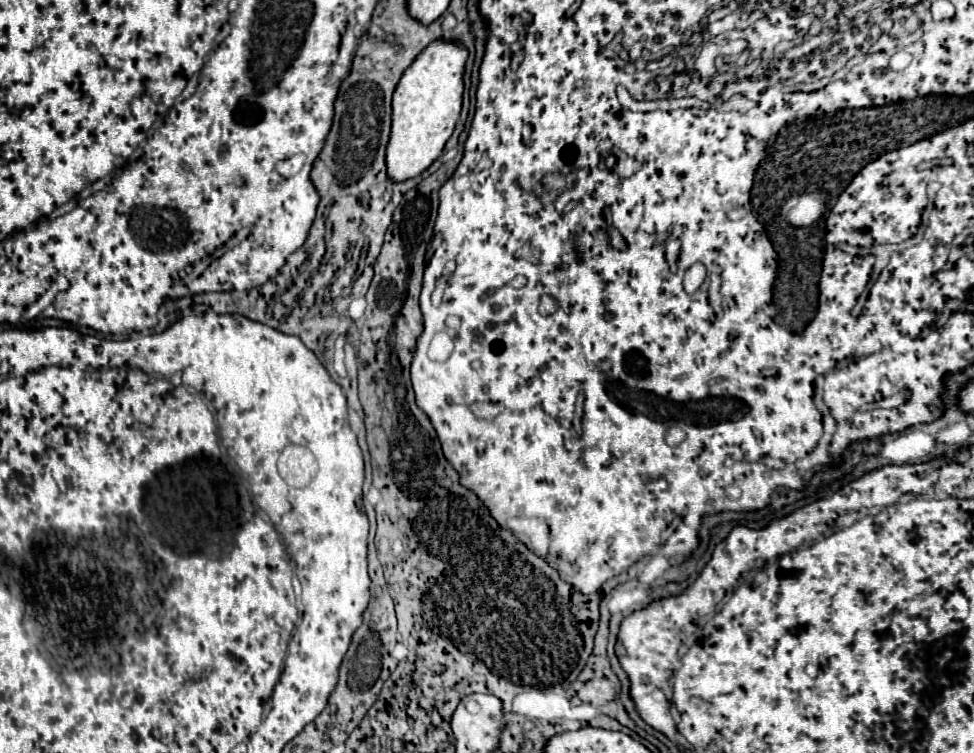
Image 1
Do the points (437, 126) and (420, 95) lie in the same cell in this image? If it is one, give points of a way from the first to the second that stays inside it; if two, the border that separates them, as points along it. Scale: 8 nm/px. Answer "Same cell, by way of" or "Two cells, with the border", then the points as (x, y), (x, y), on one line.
Same cell, by way of (429, 111)

